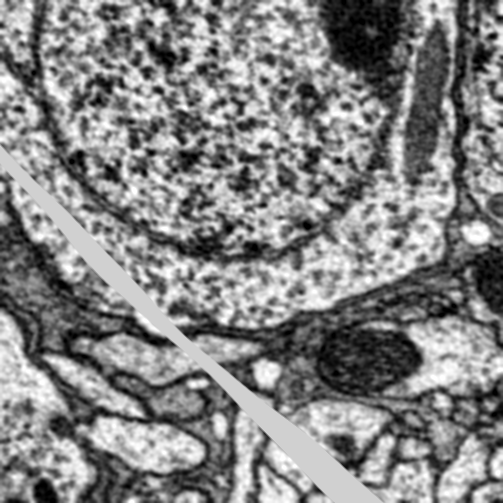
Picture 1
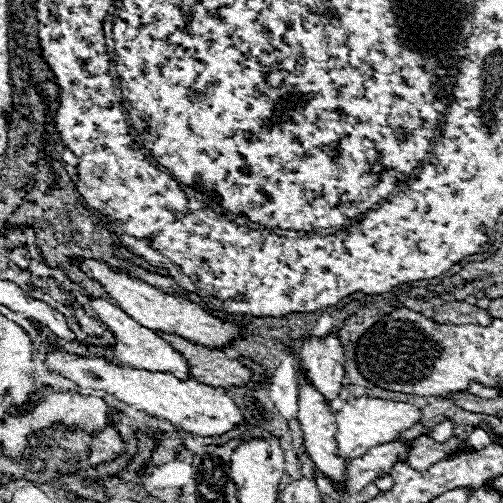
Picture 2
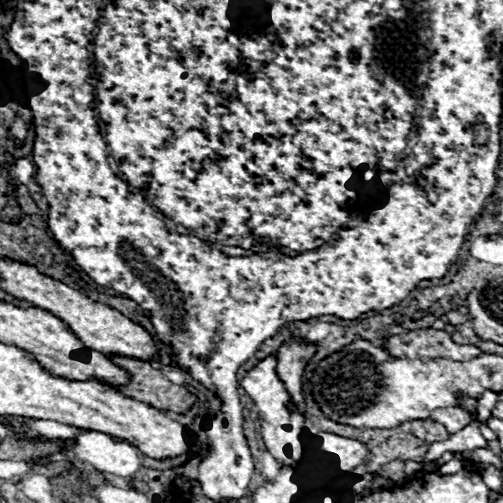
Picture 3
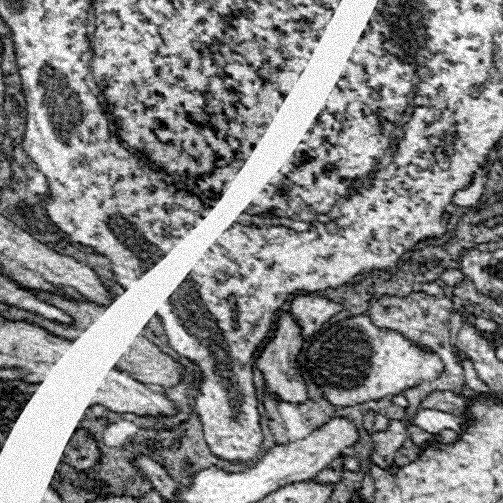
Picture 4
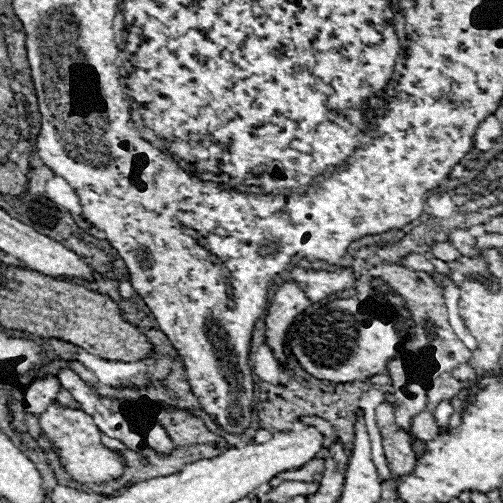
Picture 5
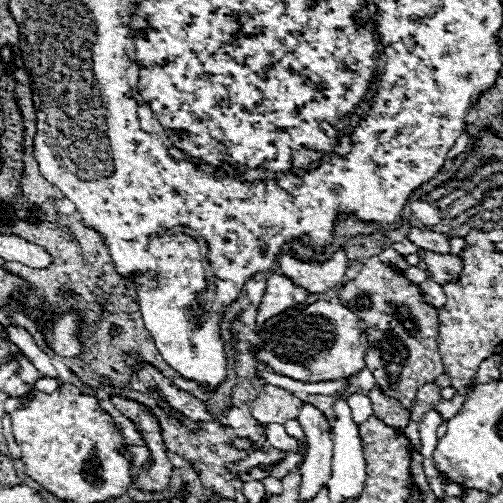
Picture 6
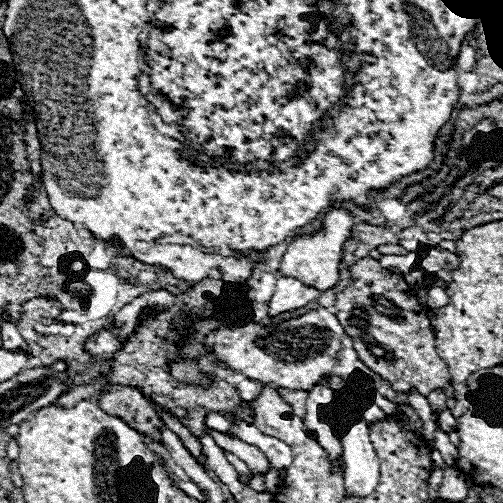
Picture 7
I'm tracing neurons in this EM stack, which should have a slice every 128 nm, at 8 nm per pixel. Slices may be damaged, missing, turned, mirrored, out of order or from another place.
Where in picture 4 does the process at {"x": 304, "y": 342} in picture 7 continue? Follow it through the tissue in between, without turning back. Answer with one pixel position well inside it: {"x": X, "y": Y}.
{"x": 353, "y": 362}

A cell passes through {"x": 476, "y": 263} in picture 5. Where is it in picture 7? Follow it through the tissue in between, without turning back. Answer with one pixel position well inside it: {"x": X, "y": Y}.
{"x": 438, "y": 263}

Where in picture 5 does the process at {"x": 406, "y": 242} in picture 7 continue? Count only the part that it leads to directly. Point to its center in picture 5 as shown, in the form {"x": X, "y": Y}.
{"x": 461, "y": 240}

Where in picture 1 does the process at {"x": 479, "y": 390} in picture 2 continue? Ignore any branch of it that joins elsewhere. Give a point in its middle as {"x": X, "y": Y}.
{"x": 441, "y": 401}

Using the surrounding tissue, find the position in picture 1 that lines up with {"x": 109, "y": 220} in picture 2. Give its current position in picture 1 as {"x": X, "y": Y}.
{"x": 37, "y": 255}

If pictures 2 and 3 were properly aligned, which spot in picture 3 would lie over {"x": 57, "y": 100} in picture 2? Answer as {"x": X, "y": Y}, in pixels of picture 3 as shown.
{"x": 28, "y": 131}

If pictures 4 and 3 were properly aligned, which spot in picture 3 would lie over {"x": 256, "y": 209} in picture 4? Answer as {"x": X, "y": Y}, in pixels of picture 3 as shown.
{"x": 248, "y": 231}

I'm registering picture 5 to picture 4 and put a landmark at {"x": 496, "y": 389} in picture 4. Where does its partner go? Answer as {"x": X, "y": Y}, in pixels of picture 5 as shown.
{"x": 502, "y": 373}

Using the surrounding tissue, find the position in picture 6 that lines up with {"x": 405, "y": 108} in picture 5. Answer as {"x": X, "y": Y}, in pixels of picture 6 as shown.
{"x": 397, "y": 117}

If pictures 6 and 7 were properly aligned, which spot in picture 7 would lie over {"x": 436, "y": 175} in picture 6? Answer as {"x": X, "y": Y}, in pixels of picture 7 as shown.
{"x": 434, "y": 182}

